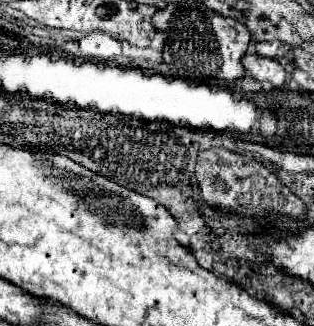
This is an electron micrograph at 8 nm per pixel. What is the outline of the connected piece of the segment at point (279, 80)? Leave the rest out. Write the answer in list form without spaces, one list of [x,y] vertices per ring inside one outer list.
[[[247,53],[241,63],[253,79],[269,81],[273,87],[283,87],[285,69],[279,65],[277,59],[267,59],[267,57],[261,57],[257,53]]]

